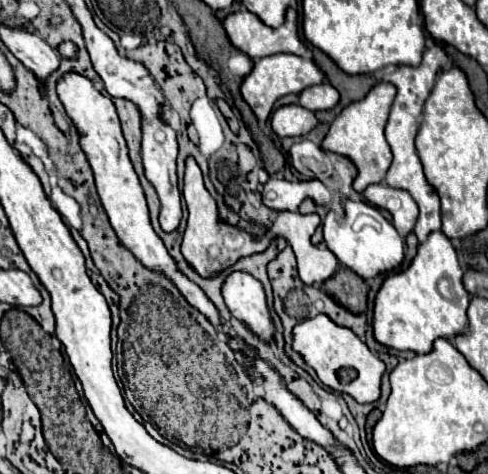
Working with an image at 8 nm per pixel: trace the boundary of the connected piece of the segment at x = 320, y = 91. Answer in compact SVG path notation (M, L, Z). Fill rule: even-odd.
M323 81L319 85L313 85L313 87L307 87L305 91L301 91L299 95L299 105L303 105L305 109L309 111L325 111L325 109L333 109L339 101L339 93L337 89Z

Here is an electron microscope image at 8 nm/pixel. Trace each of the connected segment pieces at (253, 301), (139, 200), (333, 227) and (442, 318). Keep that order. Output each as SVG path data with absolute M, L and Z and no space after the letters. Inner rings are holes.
M233 271L221 287L227 309L233 317L243 321L259 339L271 341L273 321L265 303L265 291L259 279L247 271Z
M67 73L59 83L57 83L57 93L65 105L67 115L73 119L75 127L79 129L81 135L81 147L93 167L95 173L95 183L97 183L97 193L101 197L101 203L109 215L109 221L113 225L113 229L117 231L121 243L125 243L125 247L129 247L129 251L133 251L133 255L137 255L137 259L141 259L141 263L145 263L145 267L153 267L153 271L161 271L165 277L169 277L179 291L183 293L183 297L197 309L201 311L217 331L221 333L229 333L231 327L221 323L219 311L217 307L207 299L207 295L193 283L189 281L175 265L173 257L167 253L163 241L159 239L159 235L153 231L151 221L149 221L149 211L147 211L147 203L145 203L145 195L143 189L139 185L137 173L129 161L127 155L127 145L121 133L121 125L119 125L119 117L115 113L115 107L111 103L109 97L105 97L103 93L99 93L93 87L93 81L77 75L77 73Z
M341 199L345 217L339 221L335 211L329 211L323 221L323 241L333 251L333 255L361 279L373 279L385 271L393 271L403 263L403 237L395 227L381 215L381 211L369 203L355 203L351 199Z
M431 233L425 243L419 245L417 257L405 271L391 273L377 297L373 311L375 339L391 349L431 353L435 339L455 339L467 329L469 293L461 283L463 269L457 261L457 253L451 241L441 233Z

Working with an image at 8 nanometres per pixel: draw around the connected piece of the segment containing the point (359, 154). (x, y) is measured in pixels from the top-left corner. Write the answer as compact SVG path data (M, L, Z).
M377 83L367 93L365 99L351 103L349 107L345 107L335 117L327 137L321 143L321 147L325 151L345 155L347 159L353 161L353 165L357 167L357 177L355 177L355 183L353 183L357 193L363 193L369 185L381 183L385 179L385 173L387 173L391 161L393 161L393 155L391 155L391 149L389 149L387 141L385 141L383 129L385 129L385 123L387 123L389 107L391 107L391 103L395 99L395 91L397 89L391 83Z

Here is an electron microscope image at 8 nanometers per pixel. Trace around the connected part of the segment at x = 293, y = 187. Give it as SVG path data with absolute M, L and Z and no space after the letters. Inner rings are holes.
M271 177L263 187L263 203L275 211L297 211L305 197L311 197L317 205L327 205L331 193L321 181L315 179L291 183Z

